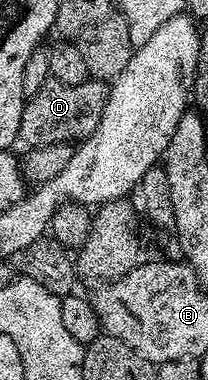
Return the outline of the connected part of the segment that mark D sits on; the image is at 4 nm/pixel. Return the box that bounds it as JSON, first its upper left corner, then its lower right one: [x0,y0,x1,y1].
[19,77,108,148]

